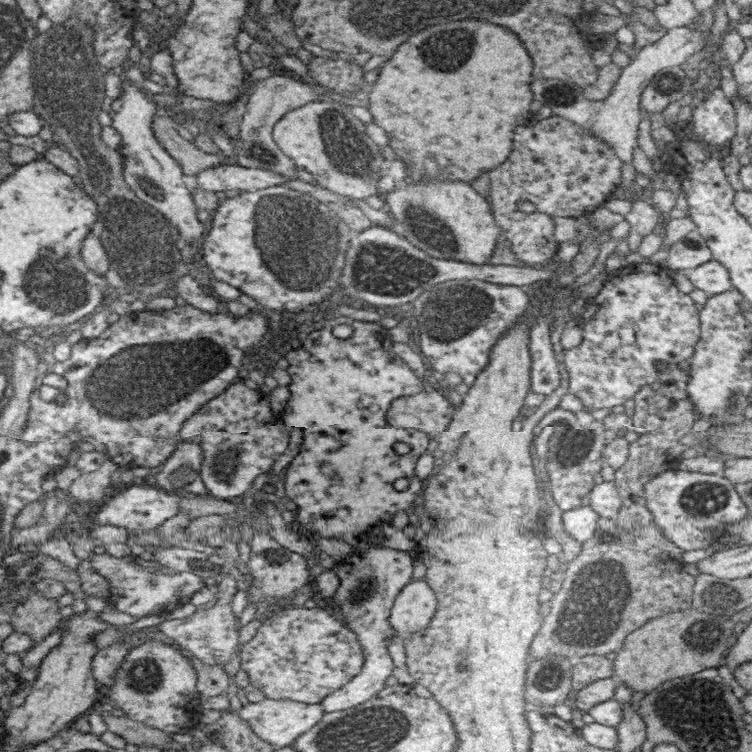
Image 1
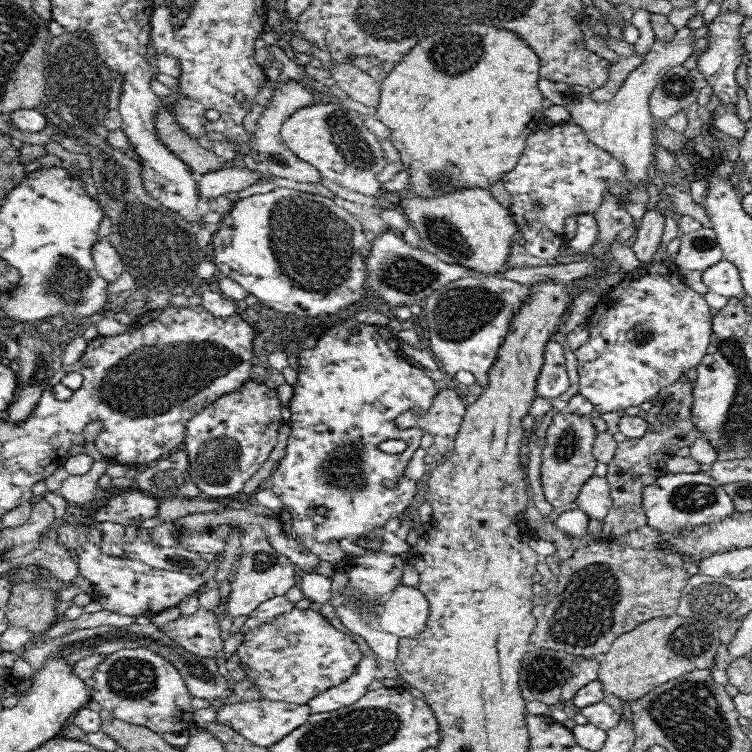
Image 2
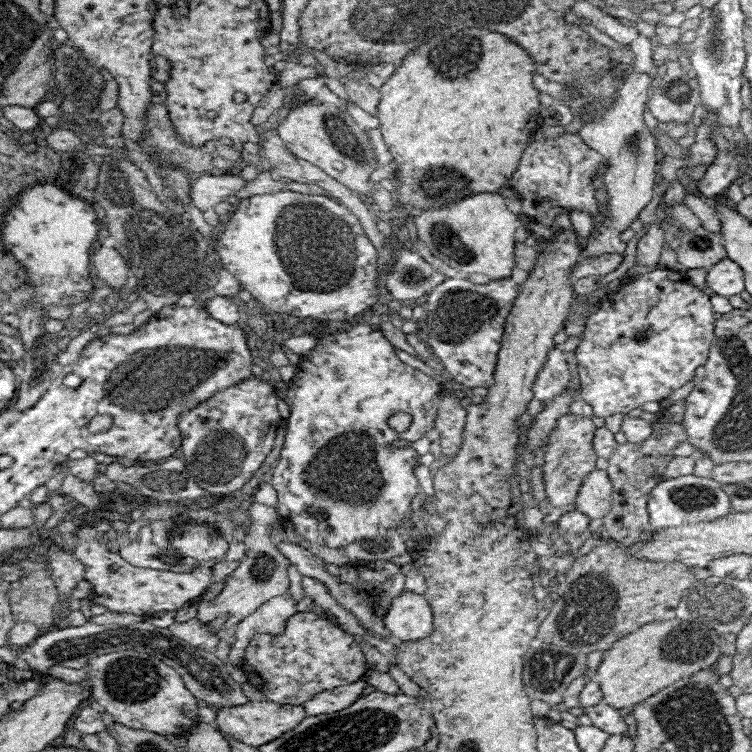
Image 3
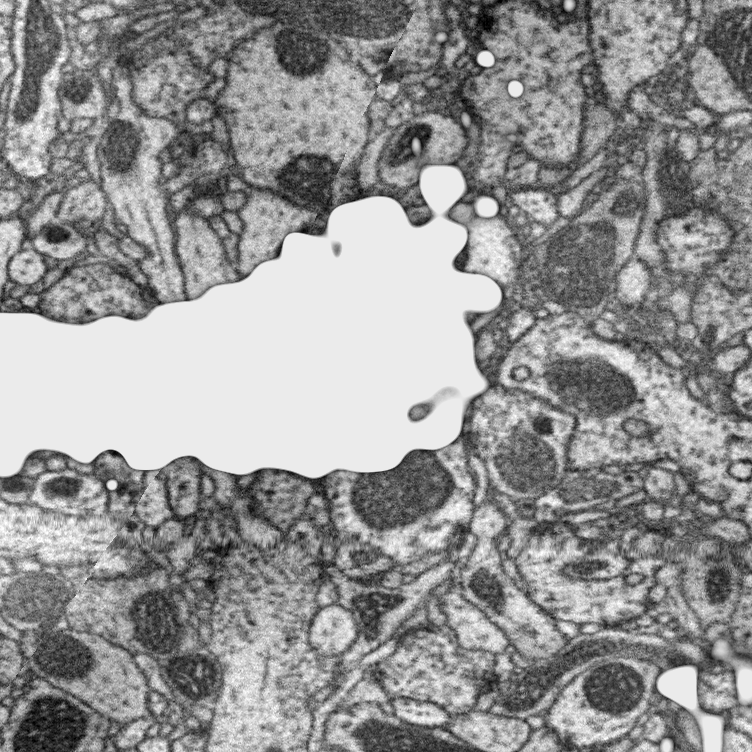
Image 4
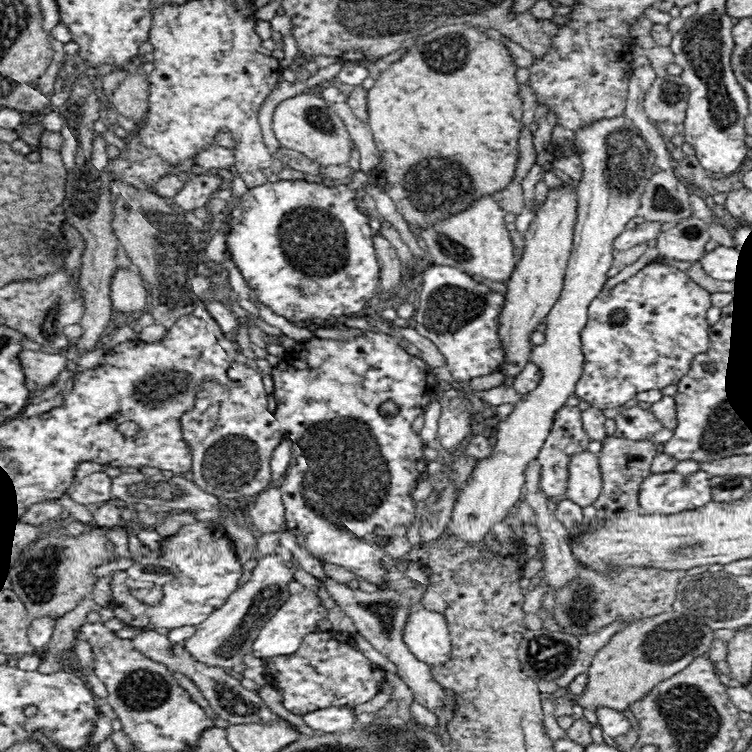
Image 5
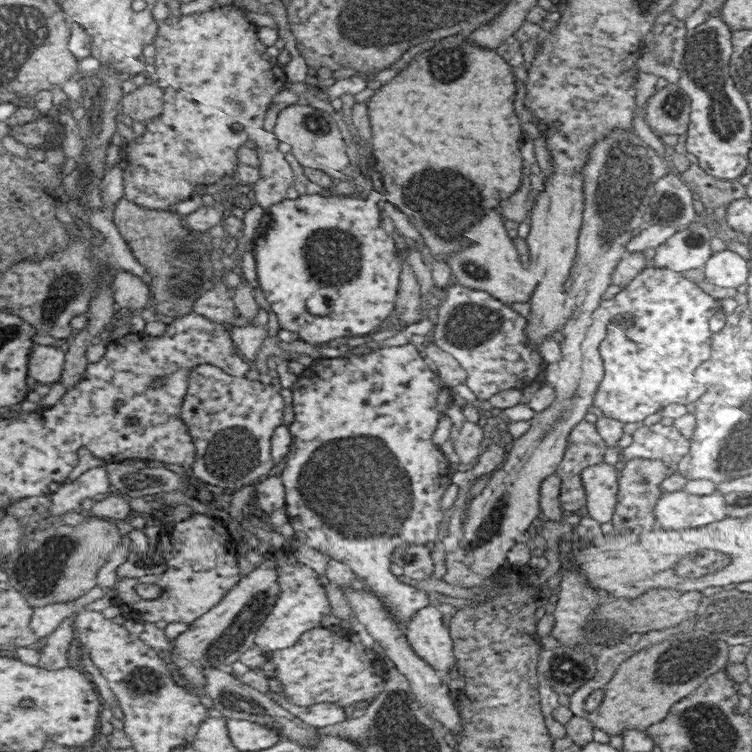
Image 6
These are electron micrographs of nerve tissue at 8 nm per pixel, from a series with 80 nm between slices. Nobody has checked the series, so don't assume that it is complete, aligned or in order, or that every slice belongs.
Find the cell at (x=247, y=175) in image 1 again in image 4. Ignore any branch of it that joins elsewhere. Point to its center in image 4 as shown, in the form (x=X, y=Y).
(x=541, y=204)

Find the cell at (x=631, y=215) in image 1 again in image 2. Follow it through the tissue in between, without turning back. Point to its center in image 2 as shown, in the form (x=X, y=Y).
(x=648, y=237)

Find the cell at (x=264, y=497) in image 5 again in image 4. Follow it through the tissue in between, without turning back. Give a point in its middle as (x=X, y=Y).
(x=533, y=633)

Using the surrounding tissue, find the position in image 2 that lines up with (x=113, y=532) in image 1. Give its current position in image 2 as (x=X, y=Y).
(x=103, y=532)

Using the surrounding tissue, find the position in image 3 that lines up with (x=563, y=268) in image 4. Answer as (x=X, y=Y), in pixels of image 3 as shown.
(x=183, y=259)

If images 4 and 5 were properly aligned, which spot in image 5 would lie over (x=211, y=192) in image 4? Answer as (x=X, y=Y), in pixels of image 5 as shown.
(x=535, y=190)

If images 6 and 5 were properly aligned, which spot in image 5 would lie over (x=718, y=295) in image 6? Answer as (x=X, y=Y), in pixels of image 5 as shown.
(x=716, y=289)

